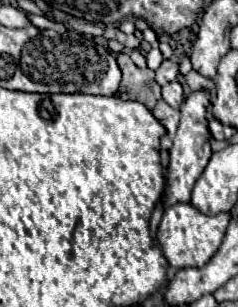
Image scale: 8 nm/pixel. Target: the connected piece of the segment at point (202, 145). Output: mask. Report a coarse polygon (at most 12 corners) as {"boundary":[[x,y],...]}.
{"boundary":[[207,91],[181,105],[163,207],[189,203],[211,159]]}

